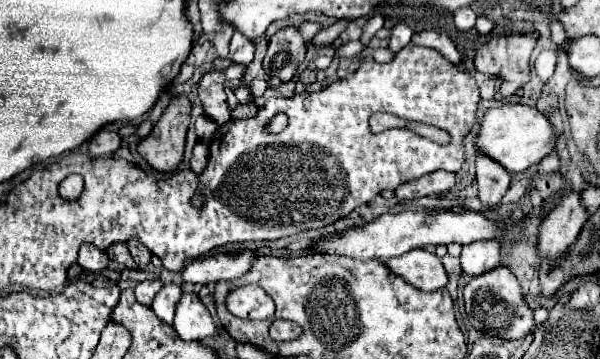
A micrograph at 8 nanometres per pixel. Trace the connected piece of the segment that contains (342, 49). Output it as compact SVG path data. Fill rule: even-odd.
M353 41L346 45L340 46L335 51L337 57L353 57L363 51L367 46L360 41Z

